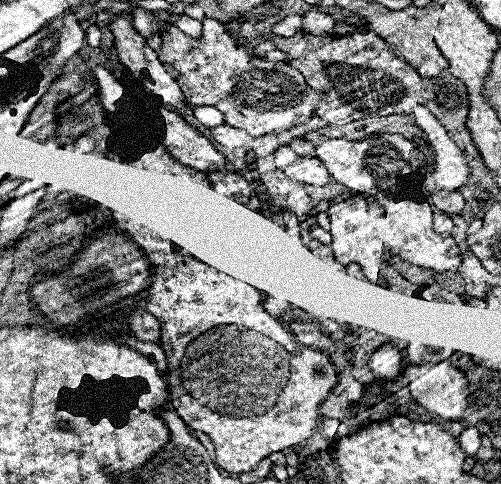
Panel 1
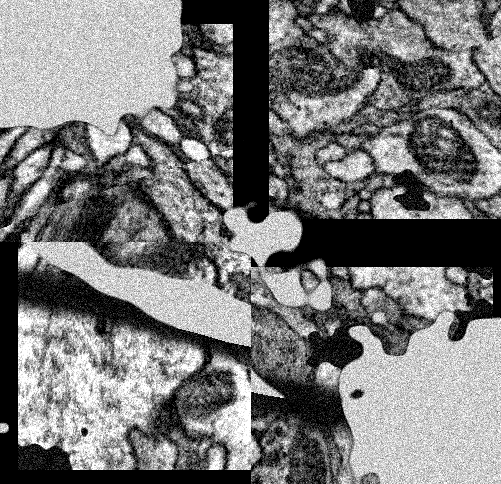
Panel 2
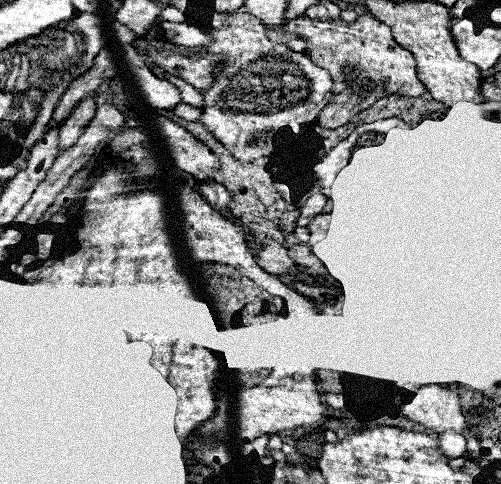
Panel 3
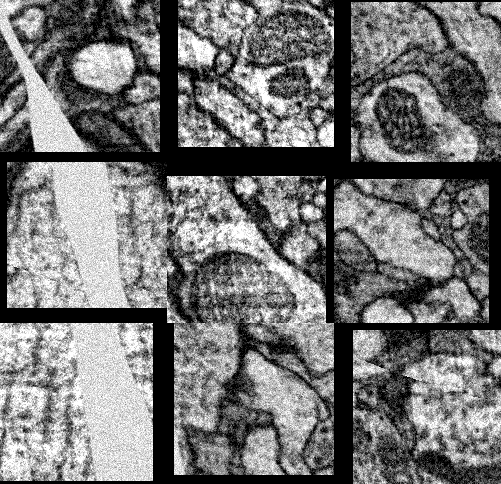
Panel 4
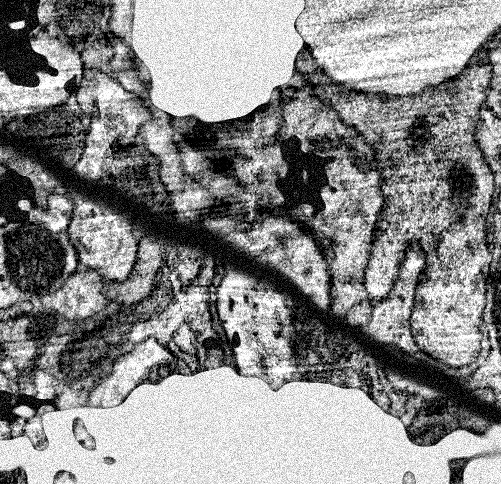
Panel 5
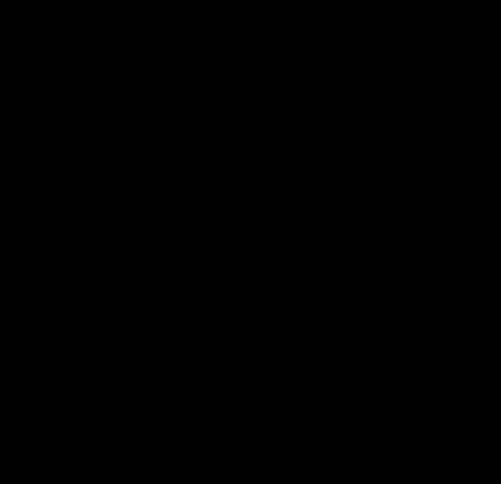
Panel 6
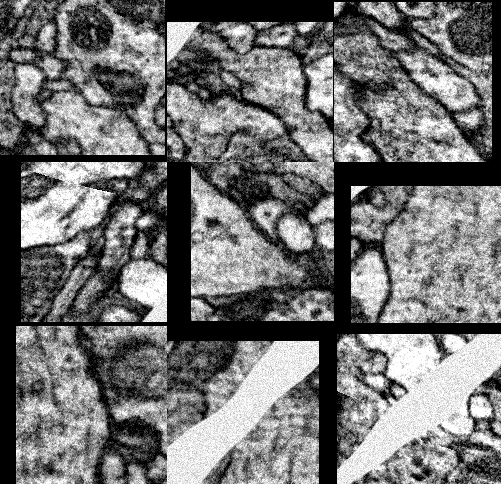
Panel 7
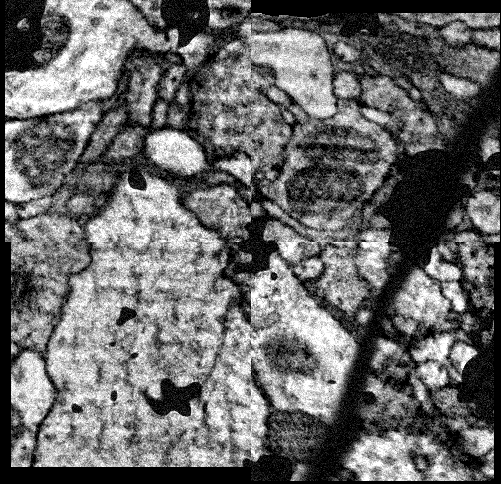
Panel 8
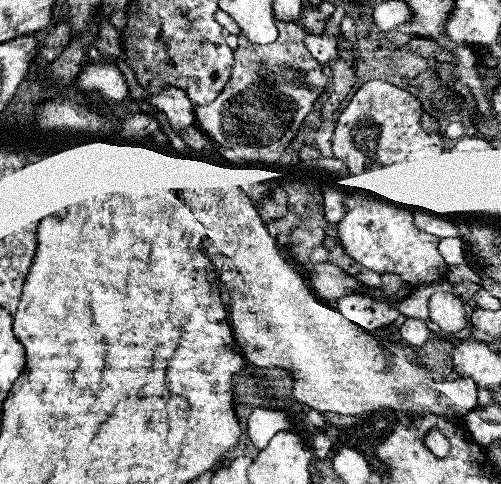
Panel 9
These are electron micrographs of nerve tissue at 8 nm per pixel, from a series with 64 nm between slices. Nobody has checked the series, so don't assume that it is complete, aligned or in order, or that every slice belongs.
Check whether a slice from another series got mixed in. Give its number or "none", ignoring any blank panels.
5

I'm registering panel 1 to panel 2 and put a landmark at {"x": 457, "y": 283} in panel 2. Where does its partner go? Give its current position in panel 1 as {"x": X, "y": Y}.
{"x": 445, "y": 236}

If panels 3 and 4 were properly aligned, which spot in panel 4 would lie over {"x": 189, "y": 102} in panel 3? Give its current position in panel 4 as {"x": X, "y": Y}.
{"x": 224, "y": 57}

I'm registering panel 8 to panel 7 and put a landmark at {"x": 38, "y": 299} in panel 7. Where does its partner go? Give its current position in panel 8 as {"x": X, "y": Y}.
{"x": 56, "y": 164}

